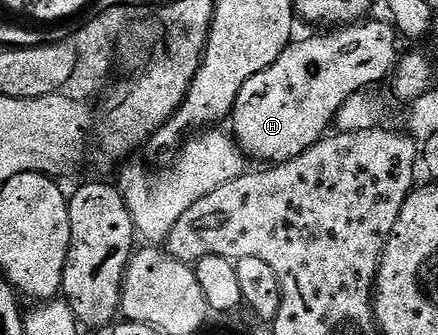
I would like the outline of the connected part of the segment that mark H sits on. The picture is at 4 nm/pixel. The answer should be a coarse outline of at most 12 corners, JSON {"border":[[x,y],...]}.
{"border":[[372,19],[295,39],[244,82],[232,132],[287,164],[348,98],[391,79],[400,33]]}

